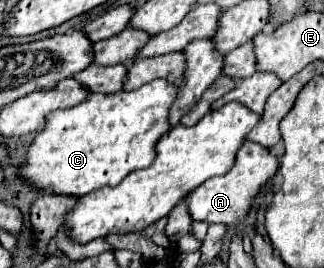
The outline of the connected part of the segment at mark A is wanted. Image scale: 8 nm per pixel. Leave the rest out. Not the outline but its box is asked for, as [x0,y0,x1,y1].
[184,141,278,225]

